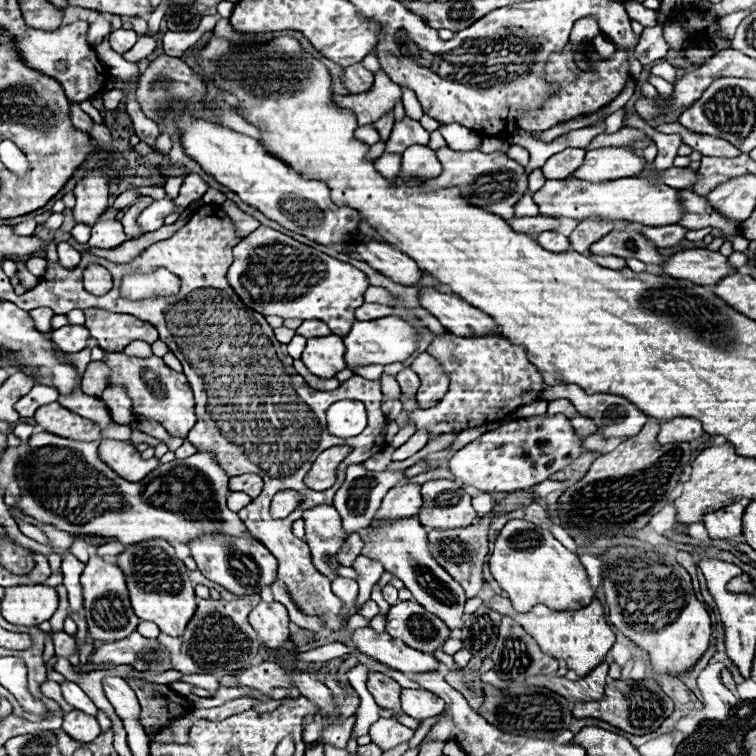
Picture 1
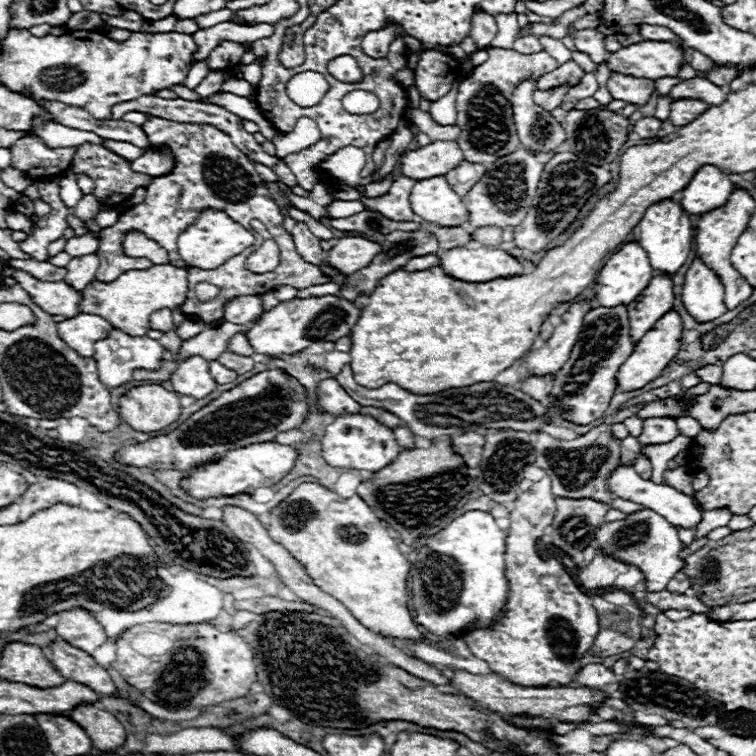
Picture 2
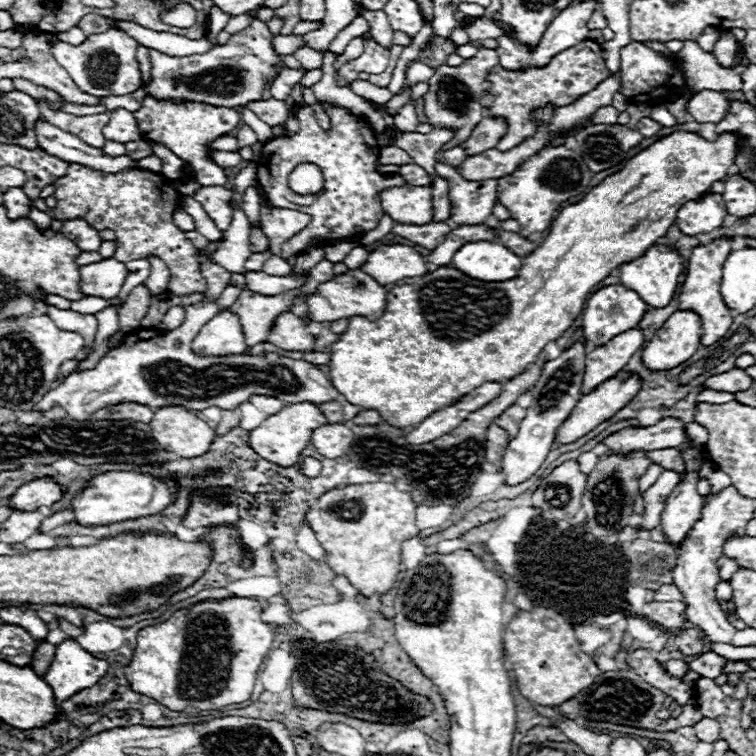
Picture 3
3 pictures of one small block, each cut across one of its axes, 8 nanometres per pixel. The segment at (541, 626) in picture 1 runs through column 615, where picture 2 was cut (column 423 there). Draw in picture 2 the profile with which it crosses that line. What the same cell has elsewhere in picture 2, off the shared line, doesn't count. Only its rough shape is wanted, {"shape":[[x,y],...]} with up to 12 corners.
{"shape":[[300,484],[266,530],[362,626],[424,642],[362,498]]}

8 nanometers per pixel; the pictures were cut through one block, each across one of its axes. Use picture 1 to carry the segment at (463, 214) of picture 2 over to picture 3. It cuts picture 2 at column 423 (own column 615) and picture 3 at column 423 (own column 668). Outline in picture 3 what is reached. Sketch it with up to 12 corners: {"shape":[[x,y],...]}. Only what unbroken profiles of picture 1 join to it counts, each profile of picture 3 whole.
{"shape":[[432,186],[380,192],[398,224],[432,222]]}

